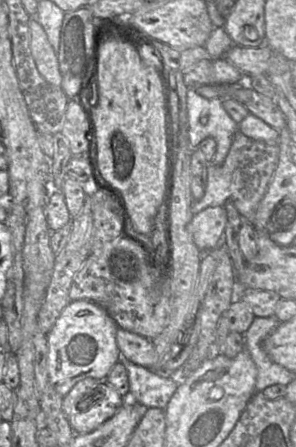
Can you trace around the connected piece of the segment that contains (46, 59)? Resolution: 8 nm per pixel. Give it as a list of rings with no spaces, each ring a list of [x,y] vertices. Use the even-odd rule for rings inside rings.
[[[33,18],[29,21],[30,48],[37,70],[51,85],[61,86],[62,76],[59,70],[57,53],[48,41],[43,27]]]

